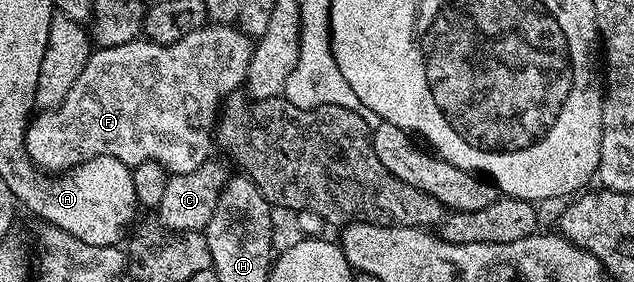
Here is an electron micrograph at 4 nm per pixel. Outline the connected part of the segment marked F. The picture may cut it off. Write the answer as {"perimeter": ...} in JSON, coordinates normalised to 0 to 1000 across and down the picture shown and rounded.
{"perimeter":[[[330,78],[319,103],[312,103],[306,117],[300,117],[273,152],[241,152],[235,135],[222,131],[205,145],[199,160],[180,160],[178,167],[161,167],[147,177],[145,195],[139,206],[136,230],[129,245],[129,259],[123,259],[123,287],[117,287],[117,301],[110,301],[101,362],[90,372],[90,379],[65,390],[62,397],[63,411],[58,404],[46,433],[44,468],[38,489],[41,543],[50,560],[52,578],[71,613],[106,613],[126,578],[142,571],[156,550],[186,557],[186,571],[192,571],[205,596],[224,585],[240,564],[244,578],[254,578],[260,606],[273,621],[300,613],[301,603],[312,599],[336,560],[334,461],[341,450],[341,404],[349,404],[353,348],[360,333],[374,333],[386,305],[399,170],[399,142],[377,92],[364,82]]]}

